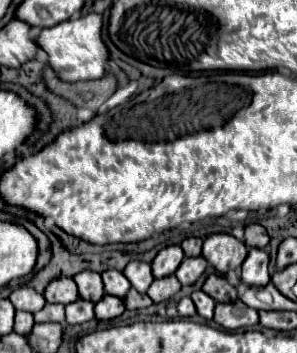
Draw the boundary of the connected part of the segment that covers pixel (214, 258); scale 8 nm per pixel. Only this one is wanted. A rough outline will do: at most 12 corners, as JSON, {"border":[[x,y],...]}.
{"border":[[212,233],[202,257],[222,275],[244,263],[248,247],[228,233]]}

